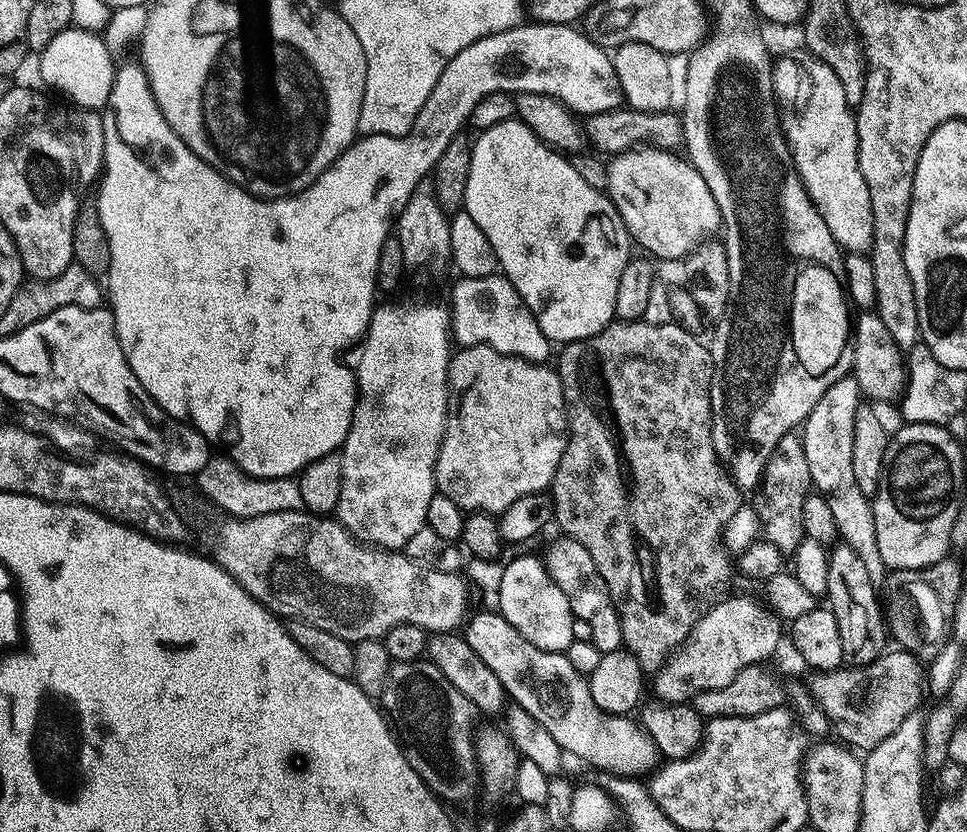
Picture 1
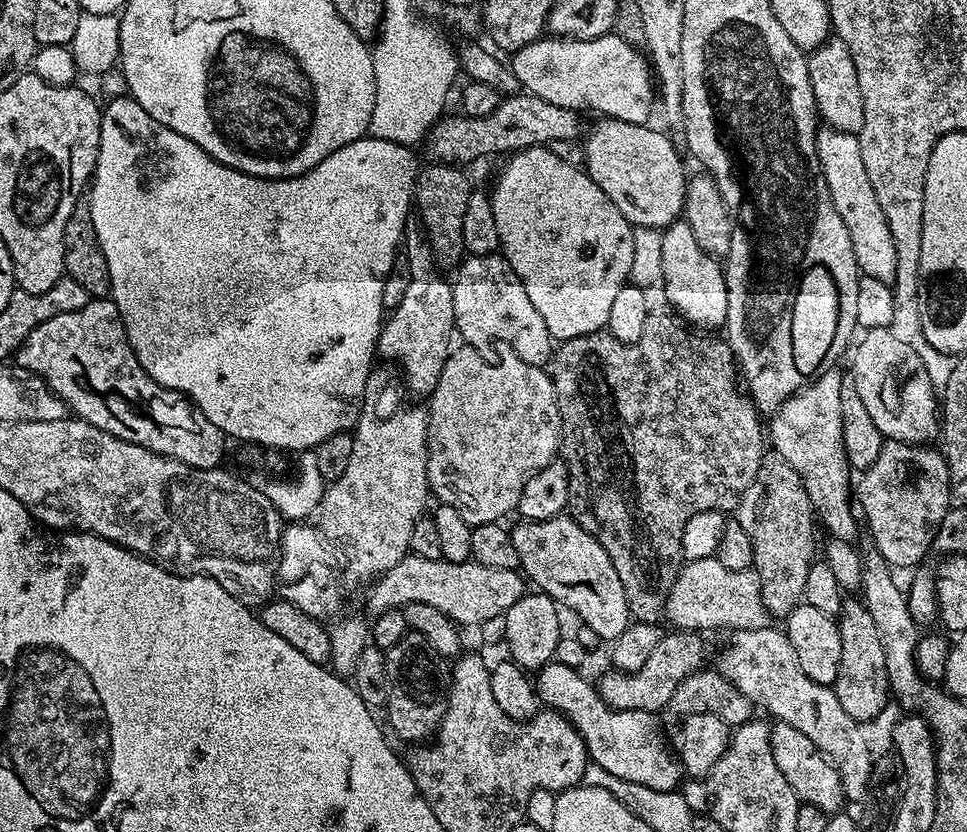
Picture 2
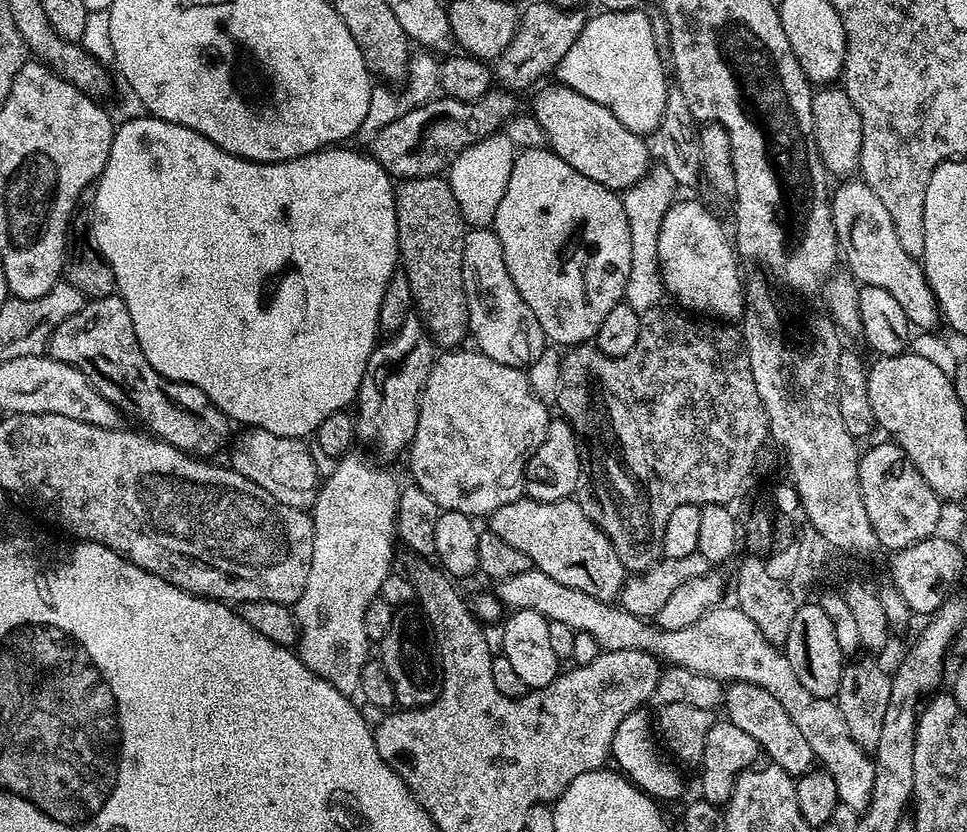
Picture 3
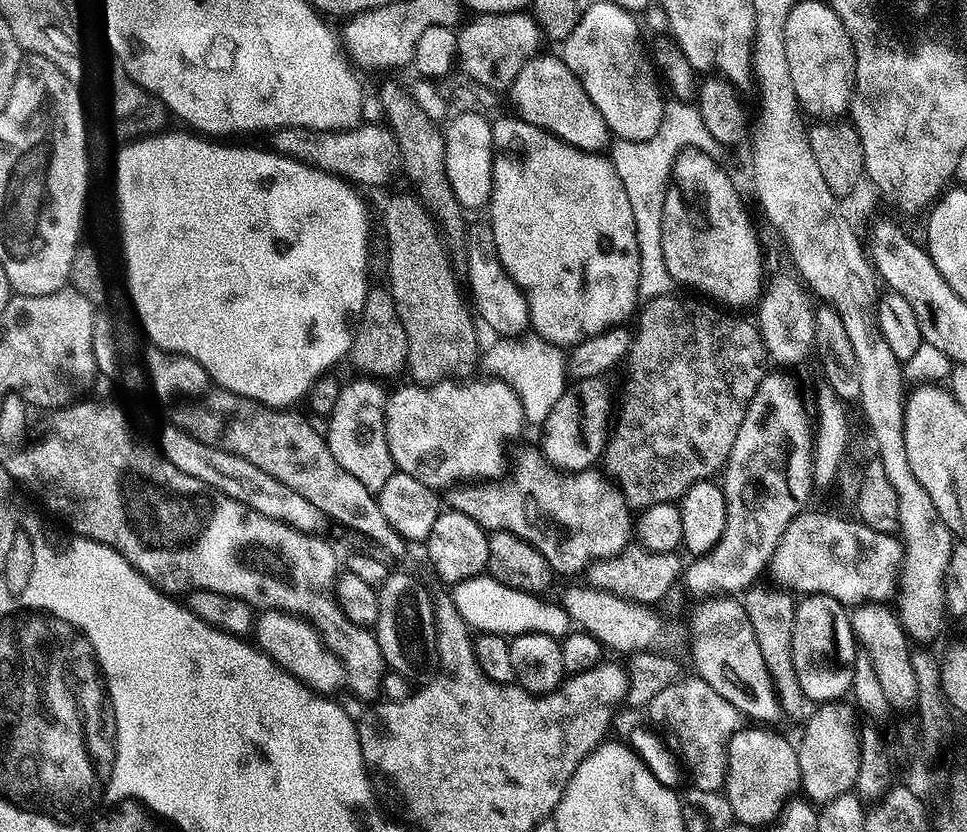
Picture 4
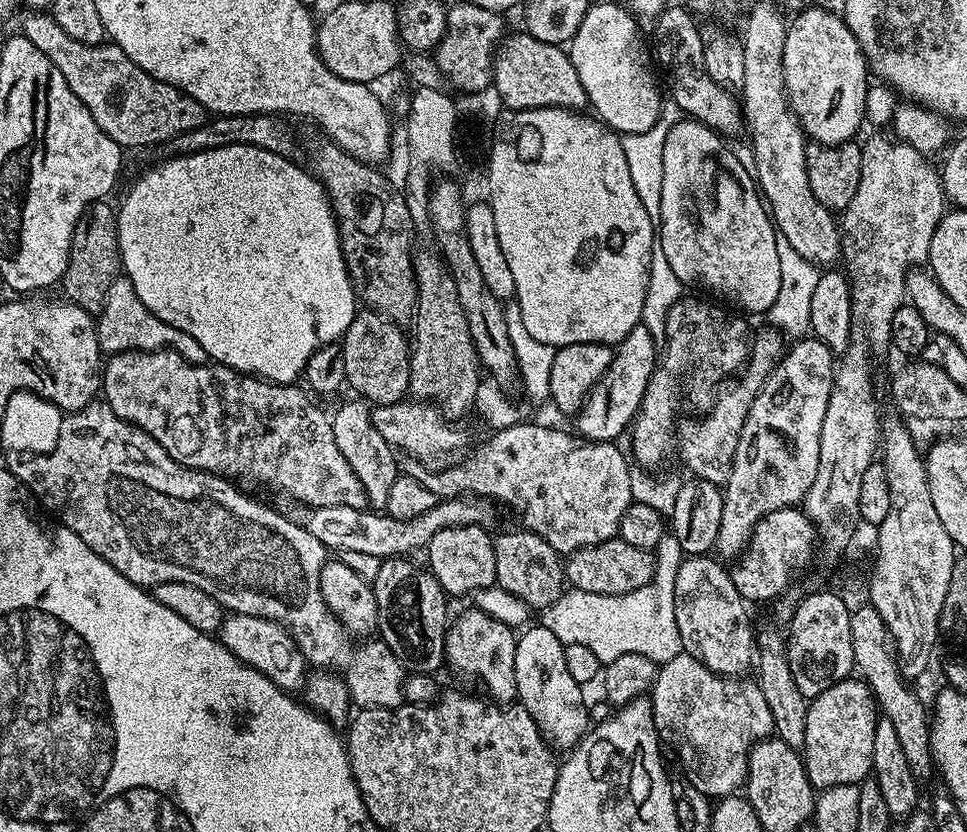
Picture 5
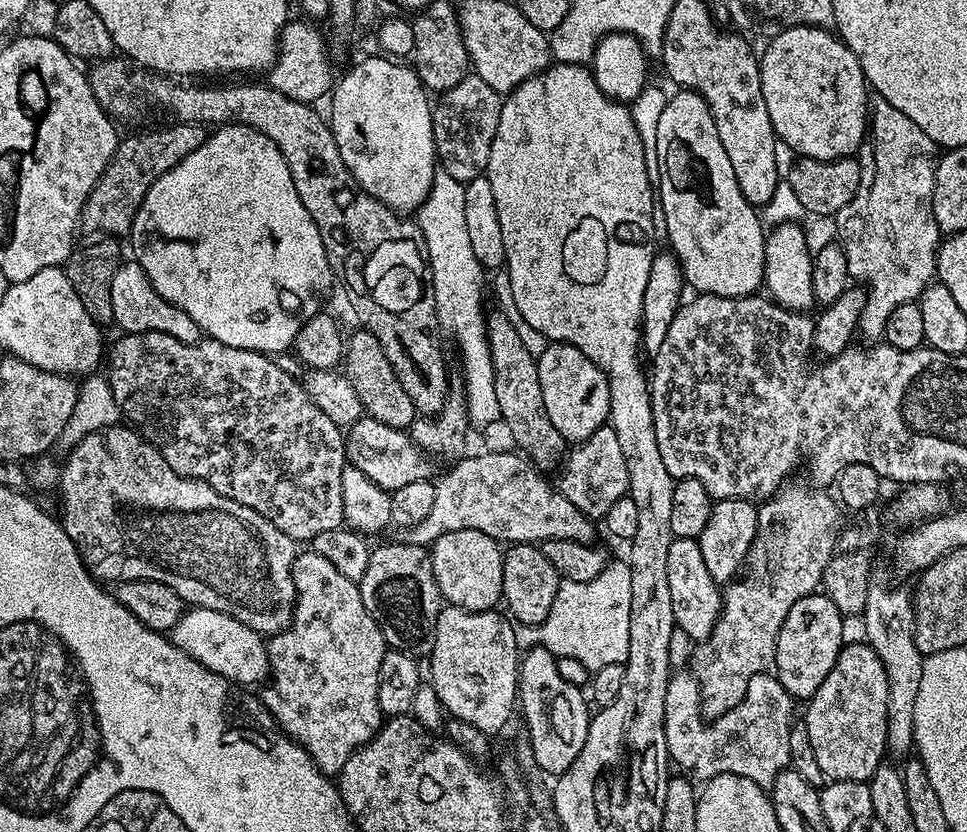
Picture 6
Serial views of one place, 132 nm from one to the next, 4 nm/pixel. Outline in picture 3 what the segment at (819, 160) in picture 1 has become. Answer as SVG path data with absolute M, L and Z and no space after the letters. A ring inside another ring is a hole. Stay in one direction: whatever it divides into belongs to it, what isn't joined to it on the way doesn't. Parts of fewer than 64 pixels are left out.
M848 178L837 184L840 185L837 188L835 185L830 196L832 221L836 231L837 245L842 249L843 259L844 256L848 259L849 269L847 268L847 271L861 285L882 286L882 290L888 291L901 304L902 310L906 313L906 318L913 329L935 329L935 324L939 325L942 317L934 294L928 285L928 279L924 276L921 261L915 256L906 254L906 250L902 250L902 246L898 243L898 234L894 231L894 222L890 222L890 214L886 210L886 206L882 206L878 194L874 194L874 190L870 190L870 186L860 178Z

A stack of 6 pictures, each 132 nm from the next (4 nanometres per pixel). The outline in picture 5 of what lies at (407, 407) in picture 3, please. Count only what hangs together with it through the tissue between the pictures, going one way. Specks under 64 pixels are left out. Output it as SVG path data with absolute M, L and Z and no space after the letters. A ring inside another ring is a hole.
M352 398L348 400L335 413L331 413L330 419L334 438L338 442L338 450L342 450L342 458L350 462L350 470L358 474L358 482L362 482L362 490L366 490L368 508L372 510L387 509L390 499L390 490L398 475L397 453L391 444L378 434L378 426L372 421L372 408L363 399ZM396 455L396 456L395 456Z

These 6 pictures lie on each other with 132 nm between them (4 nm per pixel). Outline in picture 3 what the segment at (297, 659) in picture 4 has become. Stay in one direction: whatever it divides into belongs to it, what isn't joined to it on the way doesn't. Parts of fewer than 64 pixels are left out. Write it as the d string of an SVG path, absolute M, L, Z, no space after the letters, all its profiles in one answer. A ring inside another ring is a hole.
M356 455L339 457L335 461L336 469L328 477L325 475L319 485L319 492L310 509L314 538L308 585L294 605L300 661L314 674L318 674L318 678L330 682L334 690L349 698L359 693L362 666L370 658L366 606L370 606L370 602L379 597L382 582L394 570L392 543L395 545L398 540L396 511L402 487L394 473L371 464L364 456Z

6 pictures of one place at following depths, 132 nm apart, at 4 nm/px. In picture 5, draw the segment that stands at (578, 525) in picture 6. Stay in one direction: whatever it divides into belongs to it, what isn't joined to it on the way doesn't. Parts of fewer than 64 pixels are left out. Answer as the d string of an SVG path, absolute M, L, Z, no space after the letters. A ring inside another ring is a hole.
M462 495L452 500L440 500L426 514L410 520L399 520L387 514L381 514L368 508L355 508L345 504L309 508L293 507L290 519L301 524L318 542L324 544L325 549L336 548L337 553L354 550L361 554L374 554L381 558L393 556L407 557L419 550L427 549L430 538L438 534L438 530L446 530L450 526L466 526L479 524L481 528L491 529L496 520L497 505L483 496Z

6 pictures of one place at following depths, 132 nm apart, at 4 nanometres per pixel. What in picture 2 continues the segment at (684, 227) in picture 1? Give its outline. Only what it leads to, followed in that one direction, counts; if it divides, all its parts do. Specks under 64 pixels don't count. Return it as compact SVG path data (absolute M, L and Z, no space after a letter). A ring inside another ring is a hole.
M611 118L597 121L588 137L586 132L582 140L584 168L589 178L614 206L618 206L629 224L663 230L677 223L684 211L686 171L671 142L648 124L631 124Z

